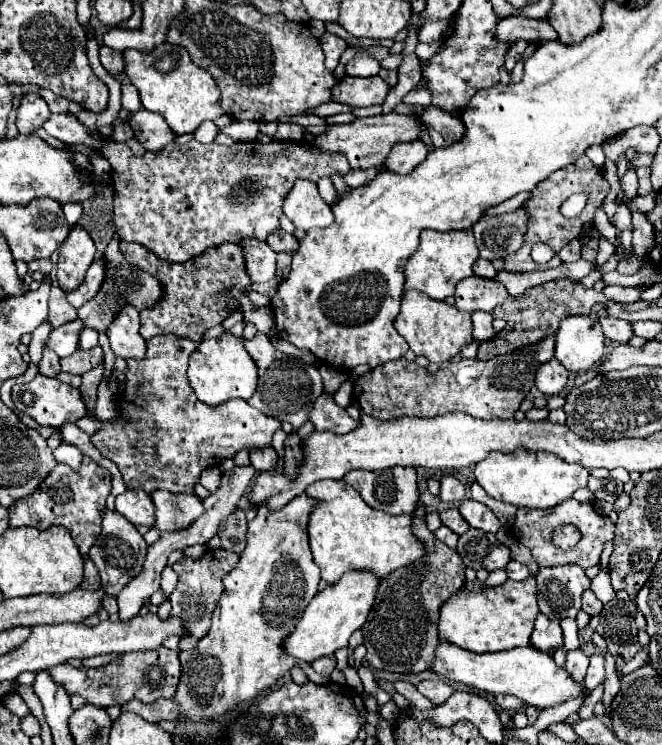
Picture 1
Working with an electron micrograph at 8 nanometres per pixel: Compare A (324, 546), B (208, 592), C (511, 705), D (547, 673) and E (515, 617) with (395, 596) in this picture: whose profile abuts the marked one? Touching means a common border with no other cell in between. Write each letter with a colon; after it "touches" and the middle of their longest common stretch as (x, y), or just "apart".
A: touches (414, 561)
B: apart
C: apart
D: touches (435, 654)
E: touches (441, 608)

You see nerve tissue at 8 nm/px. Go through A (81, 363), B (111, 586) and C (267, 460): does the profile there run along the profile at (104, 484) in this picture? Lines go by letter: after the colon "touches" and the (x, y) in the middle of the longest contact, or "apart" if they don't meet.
A: apart
B: touches (99, 532)
C: apart

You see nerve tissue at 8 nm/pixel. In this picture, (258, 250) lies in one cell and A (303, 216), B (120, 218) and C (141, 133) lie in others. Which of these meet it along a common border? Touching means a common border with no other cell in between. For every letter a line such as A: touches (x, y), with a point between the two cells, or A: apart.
A: apart
B: touches (252, 237)
C: apart

